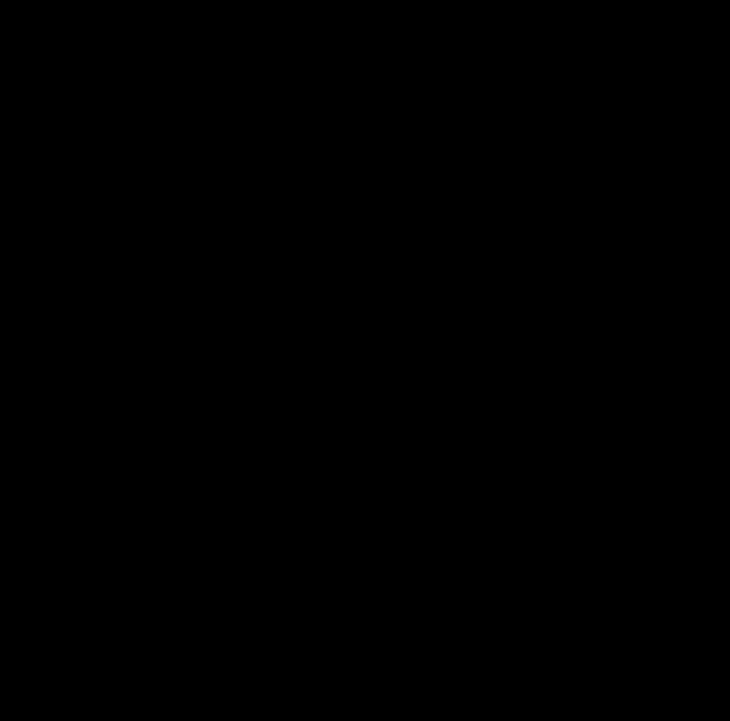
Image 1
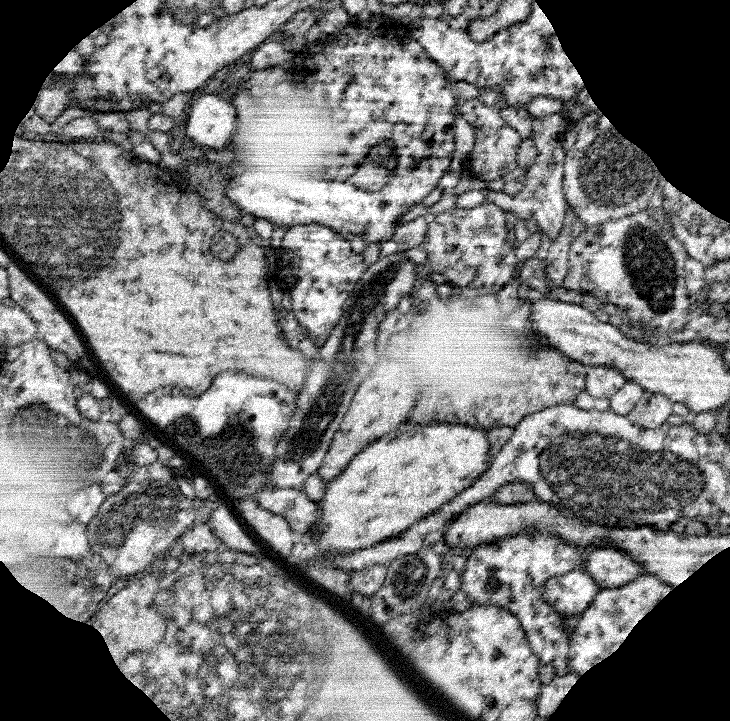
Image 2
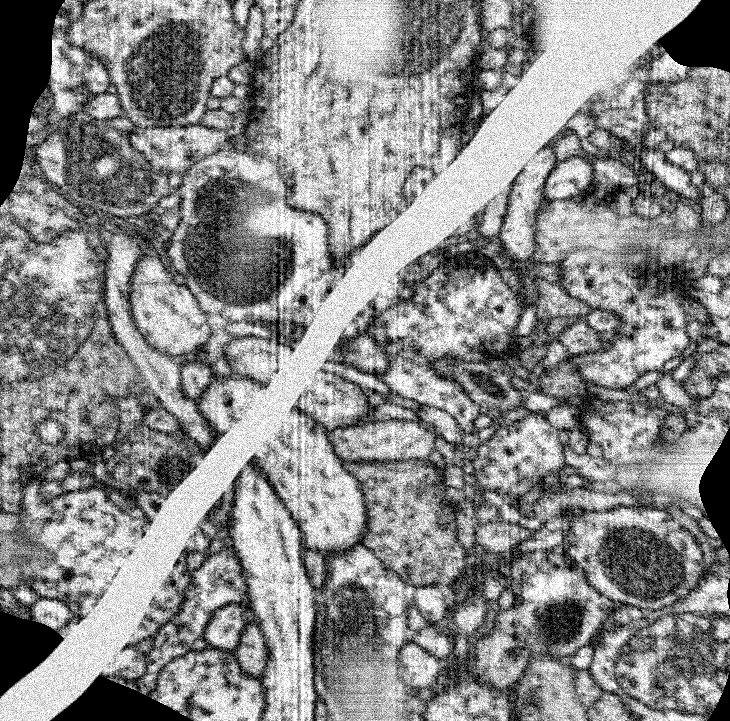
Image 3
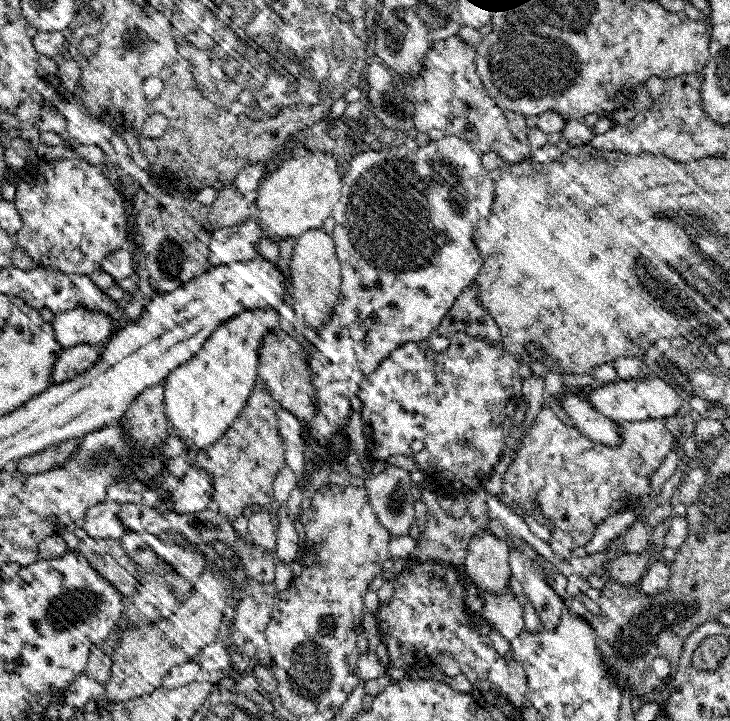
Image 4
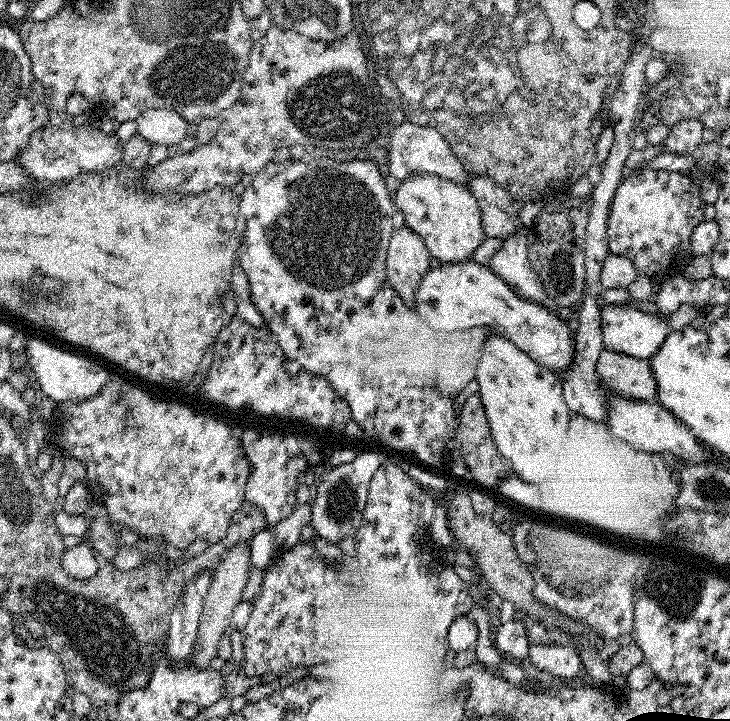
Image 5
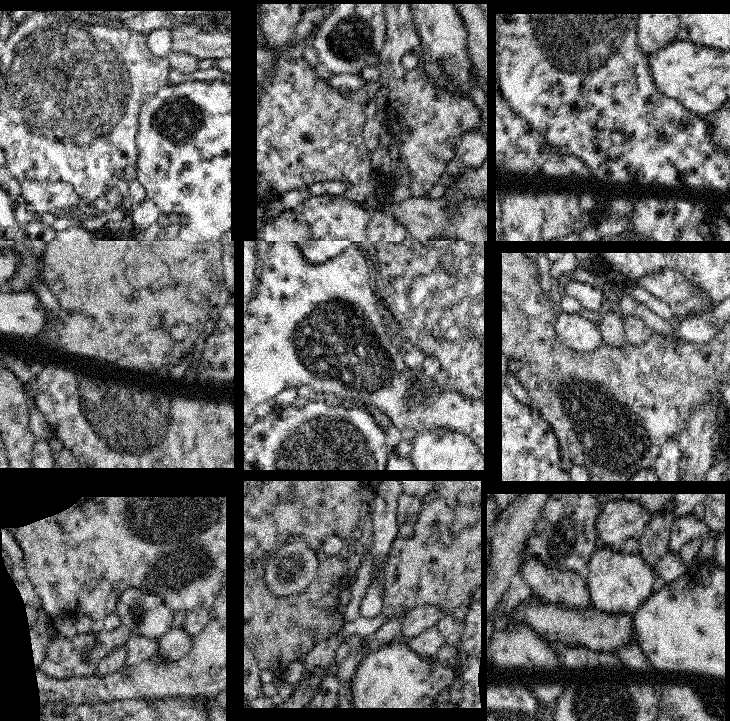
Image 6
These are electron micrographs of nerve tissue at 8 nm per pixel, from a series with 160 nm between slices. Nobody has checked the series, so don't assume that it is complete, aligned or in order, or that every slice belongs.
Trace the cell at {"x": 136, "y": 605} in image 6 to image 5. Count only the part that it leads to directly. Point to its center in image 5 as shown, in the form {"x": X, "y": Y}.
{"x": 161, "y": 126}

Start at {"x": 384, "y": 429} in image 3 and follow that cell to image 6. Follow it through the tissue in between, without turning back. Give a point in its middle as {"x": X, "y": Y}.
{"x": 520, "y": 517}

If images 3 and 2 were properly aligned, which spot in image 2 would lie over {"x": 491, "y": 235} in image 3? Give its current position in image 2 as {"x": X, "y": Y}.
{"x": 251, "y": 225}

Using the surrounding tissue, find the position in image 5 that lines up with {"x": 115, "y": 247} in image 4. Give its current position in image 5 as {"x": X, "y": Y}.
{"x": 610, "y": 258}

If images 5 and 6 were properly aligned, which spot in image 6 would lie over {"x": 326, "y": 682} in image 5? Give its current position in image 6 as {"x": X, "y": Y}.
{"x": 339, "y": 195}

